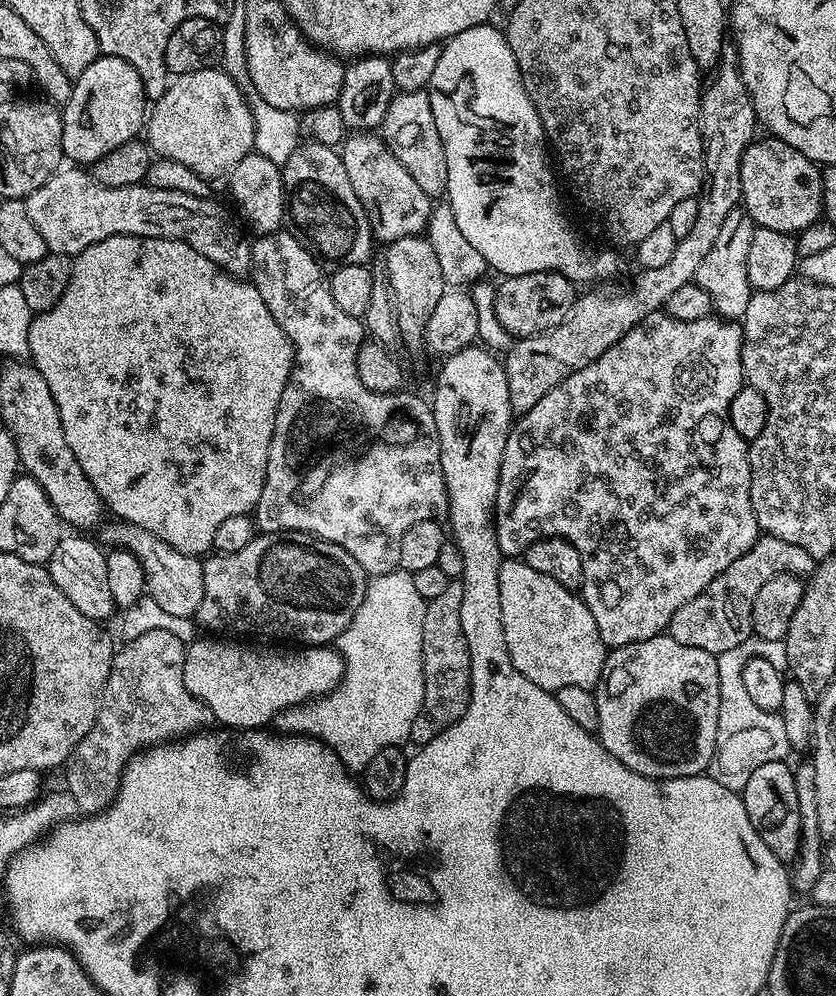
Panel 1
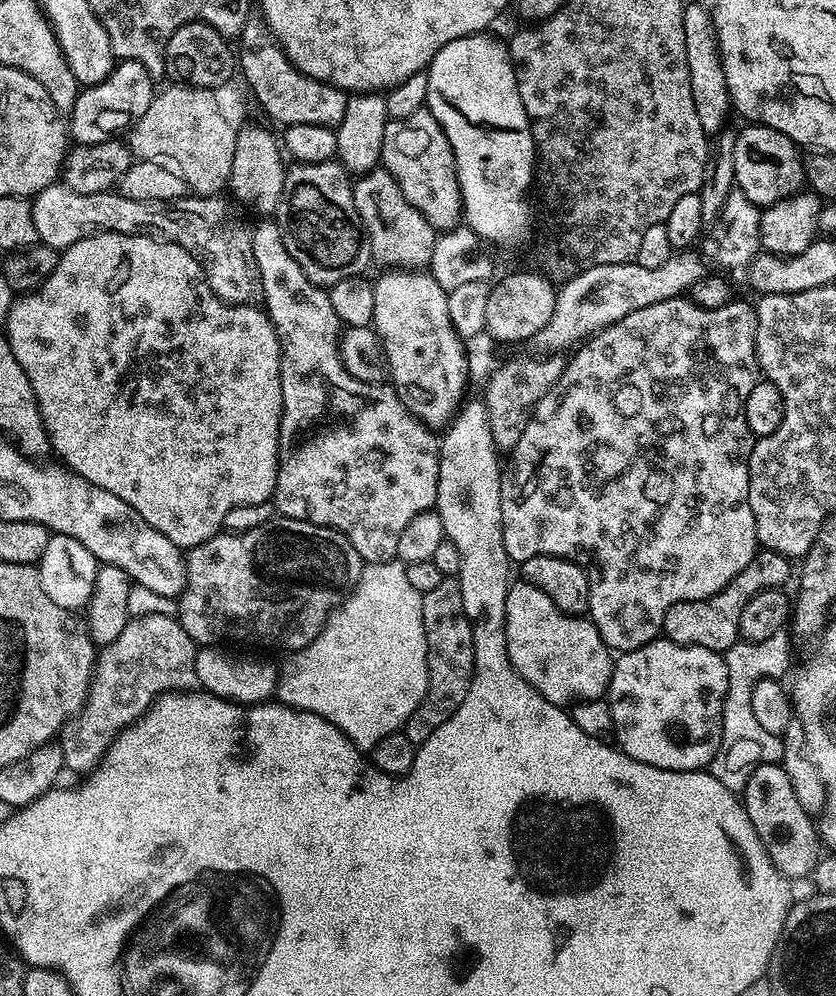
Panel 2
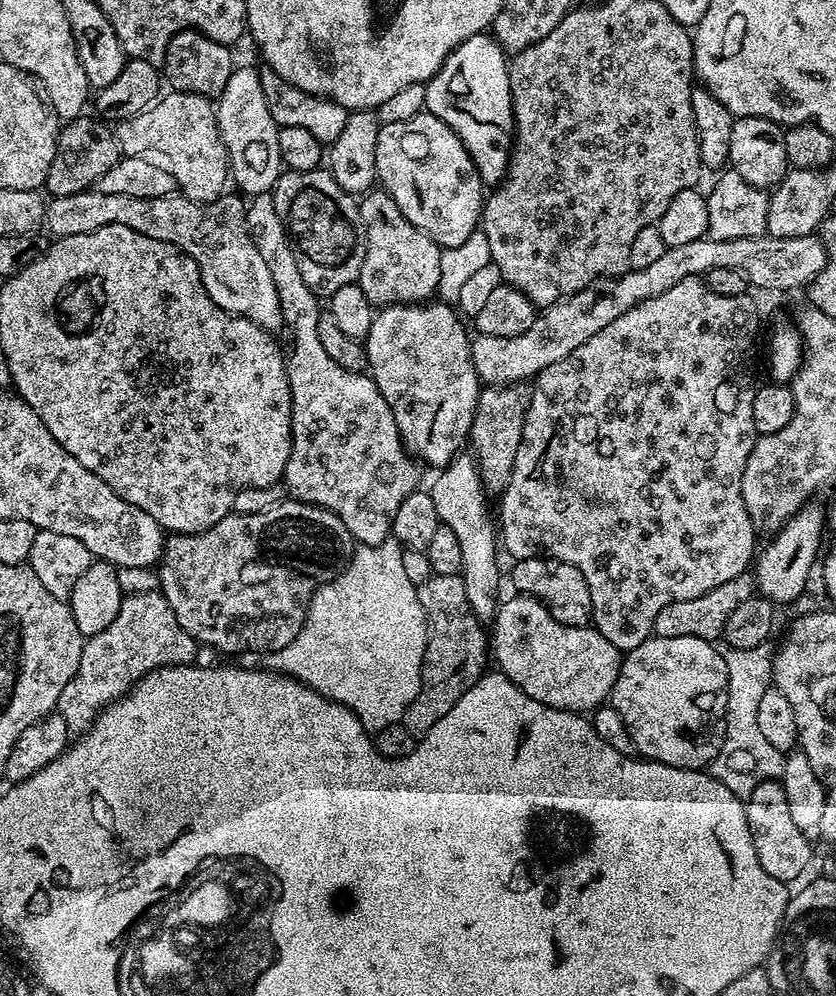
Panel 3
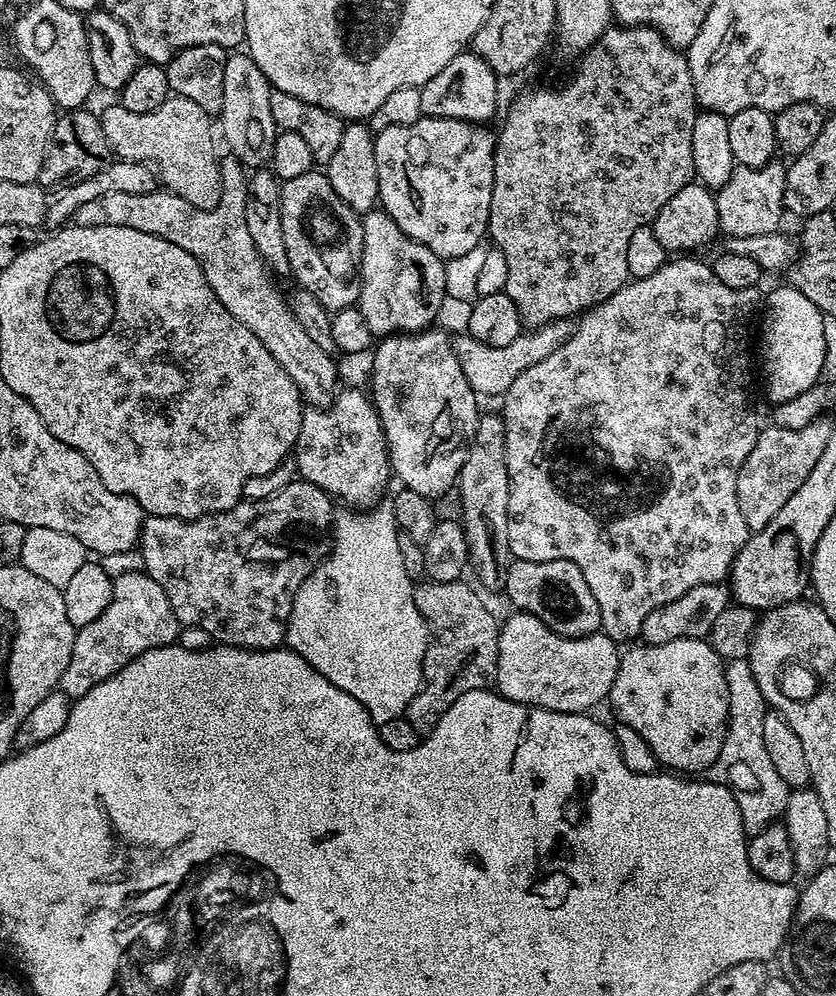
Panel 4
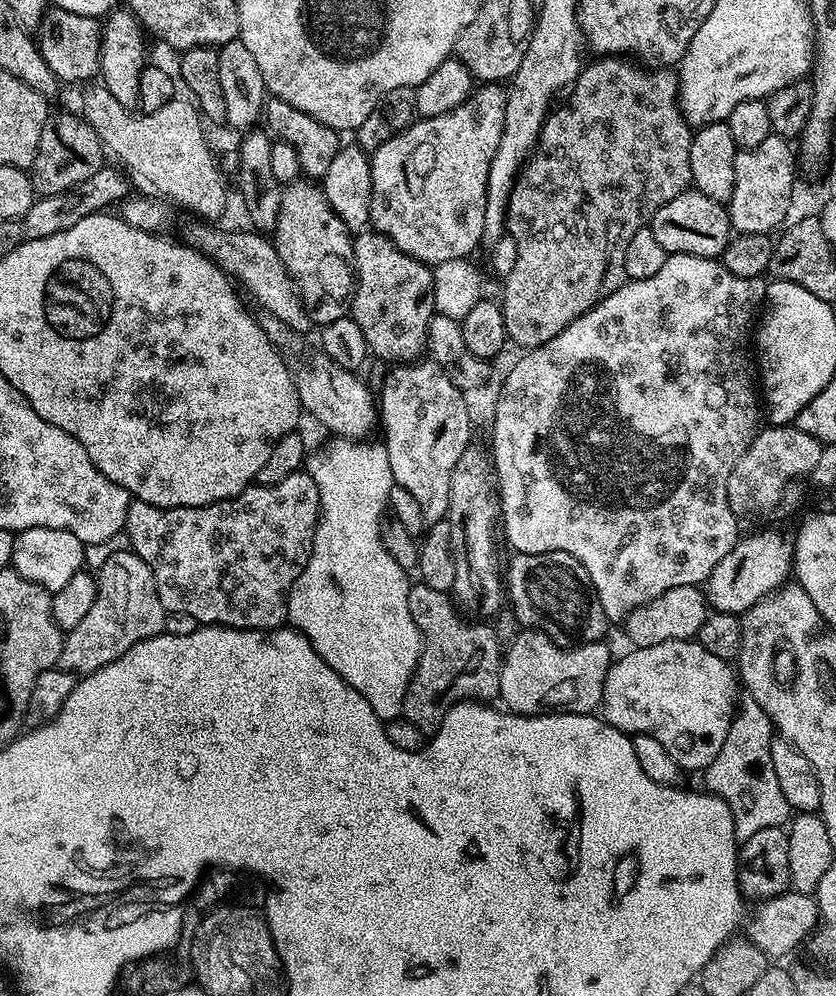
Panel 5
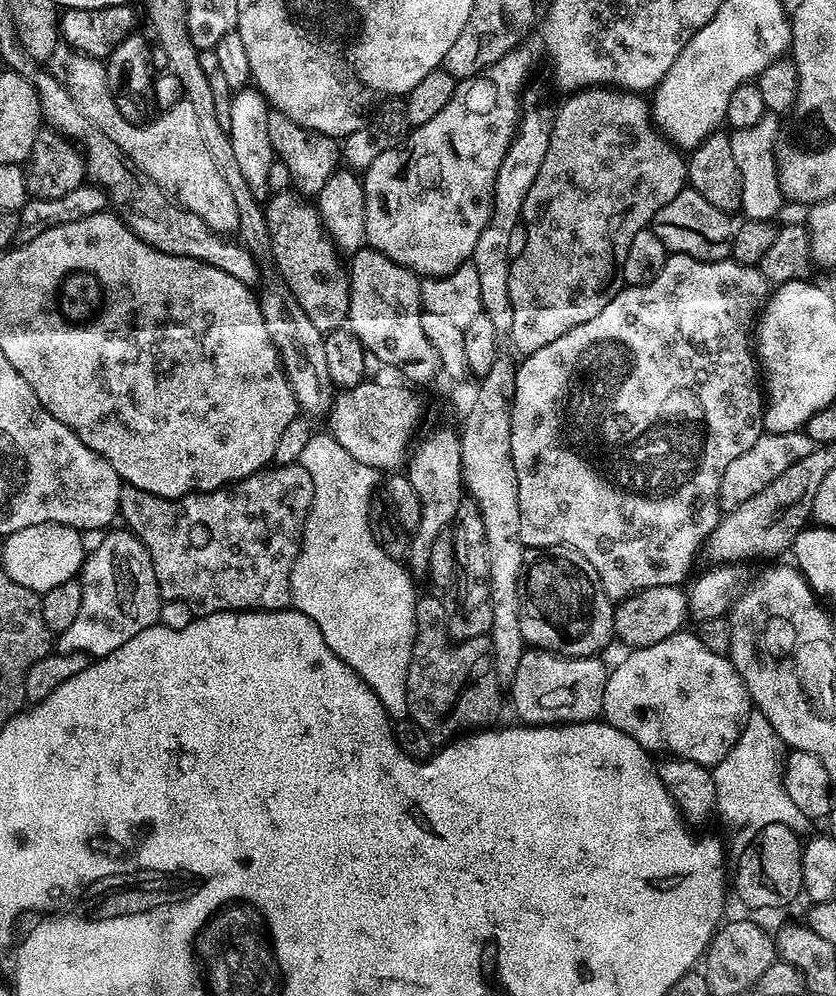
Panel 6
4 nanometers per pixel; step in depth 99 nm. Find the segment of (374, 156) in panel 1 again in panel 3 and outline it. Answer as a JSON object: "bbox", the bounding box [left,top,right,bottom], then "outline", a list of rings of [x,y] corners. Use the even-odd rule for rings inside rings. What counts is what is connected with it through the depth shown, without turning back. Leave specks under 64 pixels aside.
{"bbox":[359,190,441,306],"outline":[[[372,190],[359,201],[362,229],[362,266],[359,285],[373,306],[422,304],[437,295],[441,247],[418,230],[398,210],[398,202],[383,190]]]}

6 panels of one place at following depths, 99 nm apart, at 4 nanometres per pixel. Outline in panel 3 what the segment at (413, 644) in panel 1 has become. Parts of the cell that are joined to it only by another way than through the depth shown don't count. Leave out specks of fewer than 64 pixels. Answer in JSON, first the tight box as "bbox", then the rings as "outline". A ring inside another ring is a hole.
{"bbox":[270,538,428,734],"outline":[[[389,538],[383,540],[381,544],[360,546],[357,549],[357,552],[355,549],[347,557],[346,563],[348,565],[333,580],[326,581],[309,600],[307,597],[304,624],[298,630],[294,642],[290,642],[290,646],[286,646],[280,652],[271,653],[270,660],[272,660],[271,667],[275,671],[282,672],[285,676],[292,676],[296,680],[301,680],[303,684],[310,685],[315,692],[321,692],[322,695],[328,696],[331,700],[336,700],[340,704],[347,706],[362,722],[365,732],[375,734],[386,726],[401,723],[406,714],[406,706],[410,706],[410,702],[414,702],[414,698],[420,692],[420,671],[424,661],[424,651],[428,645],[428,619],[424,617],[422,602],[418,602],[416,585],[410,582],[410,578],[406,578],[406,570],[402,567],[404,549],[401,548],[399,542]]]}

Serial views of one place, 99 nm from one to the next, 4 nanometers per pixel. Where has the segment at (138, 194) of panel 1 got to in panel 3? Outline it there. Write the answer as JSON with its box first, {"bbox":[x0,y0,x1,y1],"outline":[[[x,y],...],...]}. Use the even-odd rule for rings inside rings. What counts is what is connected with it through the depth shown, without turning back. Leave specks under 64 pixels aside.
{"bbox":[46,190,285,334],"outline":[[[85,190],[49,199],[46,204],[46,228],[53,232],[53,237],[59,238],[90,234],[102,226],[117,224],[130,226],[130,230],[138,230],[138,234],[146,234],[155,240],[170,242],[194,258],[206,286],[206,294],[214,298],[218,307],[232,316],[245,316],[265,332],[276,334],[279,328],[285,327],[278,290],[274,290],[274,278],[270,278],[266,261],[262,254],[258,254],[258,246],[254,246],[248,233],[244,217],[245,201],[240,201],[241,197],[236,196],[225,194],[213,204],[196,204],[182,194],[139,200],[126,194]]]}

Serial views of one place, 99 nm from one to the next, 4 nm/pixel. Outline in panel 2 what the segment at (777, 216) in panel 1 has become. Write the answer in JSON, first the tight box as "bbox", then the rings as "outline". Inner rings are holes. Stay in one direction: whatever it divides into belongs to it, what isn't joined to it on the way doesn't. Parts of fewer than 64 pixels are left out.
{"bbox":[734,123,805,210],"outline":[[[749,123],[748,128],[735,133],[734,158],[735,187],[761,210],[796,195],[805,187],[804,160],[801,149],[786,134],[765,124]]]}

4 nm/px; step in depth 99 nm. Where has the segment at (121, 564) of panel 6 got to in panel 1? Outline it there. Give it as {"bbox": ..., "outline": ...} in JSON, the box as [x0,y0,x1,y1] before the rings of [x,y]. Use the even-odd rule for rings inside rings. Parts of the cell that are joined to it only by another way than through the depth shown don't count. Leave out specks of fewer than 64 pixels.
{"bbox":[63,628,213,814],"outline":[[[152,628],[141,636],[136,636],[124,649],[112,657],[112,669],[100,695],[100,709],[94,726],[78,742],[78,746],[68,758],[63,769],[66,791],[78,802],[80,812],[100,814],[110,807],[120,789],[120,780],[124,776],[124,767],[132,761],[133,756],[145,748],[155,748],[157,744],[167,744],[177,738],[187,737],[207,729],[213,723],[211,710],[201,700],[196,700],[190,690],[186,690],[184,663],[186,662],[186,644],[180,641],[168,628]]]}

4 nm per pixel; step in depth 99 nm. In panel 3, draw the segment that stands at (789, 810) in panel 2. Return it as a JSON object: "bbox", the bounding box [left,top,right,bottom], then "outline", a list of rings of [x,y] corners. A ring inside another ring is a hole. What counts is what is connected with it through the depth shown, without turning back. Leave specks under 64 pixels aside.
{"bbox":[746,779,813,882],"outline":[[[775,779],[759,784],[752,791],[746,807],[754,850],[758,854],[758,862],[762,862],[762,870],[766,870],[770,878],[778,878],[785,882],[798,879],[812,860],[813,845],[804,837],[802,830],[798,830],[794,817],[790,815],[783,783]]]}

